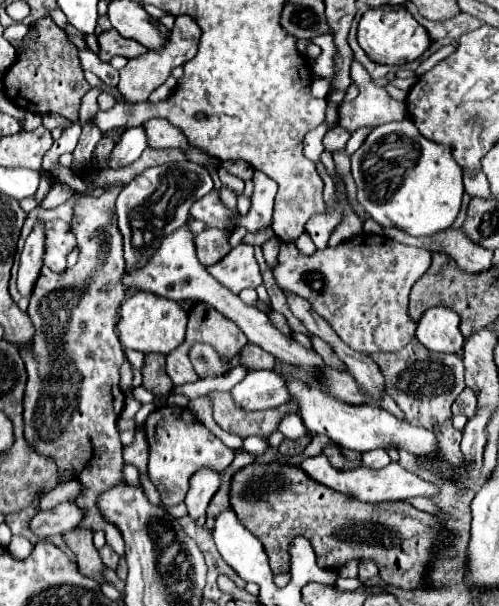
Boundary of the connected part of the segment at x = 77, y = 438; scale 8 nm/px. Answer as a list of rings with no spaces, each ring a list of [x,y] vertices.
[[[113,186],[109,188],[103,196],[85,196],[77,200],[75,206],[75,218],[73,218],[73,232],[77,232],[77,244],[79,244],[79,260],[73,268],[65,270],[63,274],[53,274],[45,264],[41,266],[41,274],[33,286],[27,316],[33,322],[35,336],[33,340],[23,346],[21,358],[25,360],[27,366],[27,388],[25,388],[25,398],[23,398],[23,418],[25,418],[25,440],[27,444],[45,456],[55,458],[59,472],[71,470],[73,478],[83,484],[81,496],[75,500],[79,508],[83,508],[85,518],[79,524],[79,528],[89,528],[89,530],[103,530],[107,544],[123,556],[125,552],[125,542],[123,536],[119,534],[117,526],[111,526],[109,520],[103,518],[99,510],[99,496],[107,492],[113,486],[119,486],[119,482],[125,482],[123,476],[123,444],[119,440],[119,432],[115,428],[115,422],[119,420],[123,406],[125,406],[125,394],[119,386],[119,368],[125,362],[125,350],[117,338],[117,308],[125,300],[125,290],[111,288],[107,290],[107,282],[115,282],[119,274],[125,270],[125,260],[123,260],[123,240],[117,228],[117,218],[115,218],[115,198],[121,188]]]

